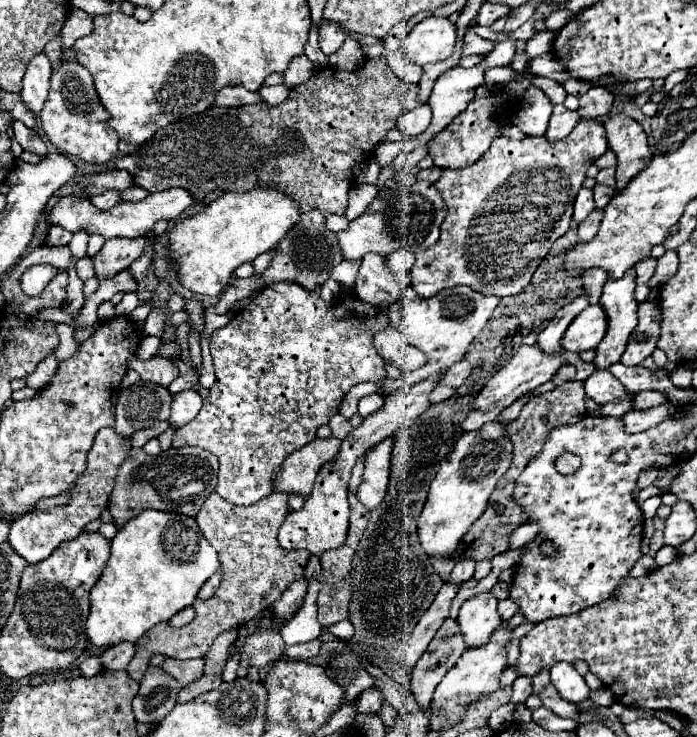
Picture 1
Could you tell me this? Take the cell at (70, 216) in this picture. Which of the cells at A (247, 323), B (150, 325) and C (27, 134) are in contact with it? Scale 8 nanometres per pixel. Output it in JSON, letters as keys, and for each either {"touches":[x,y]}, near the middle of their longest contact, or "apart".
{"A":"apart","B":"apart","C":"apart"}

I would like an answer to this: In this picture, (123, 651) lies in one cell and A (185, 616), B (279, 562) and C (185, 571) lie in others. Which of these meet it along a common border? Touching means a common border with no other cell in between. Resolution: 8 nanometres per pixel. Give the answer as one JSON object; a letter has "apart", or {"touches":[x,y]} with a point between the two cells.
{"A":"apart","B":{"touches":[132,657]},"C":{"touches":[119,643]}}

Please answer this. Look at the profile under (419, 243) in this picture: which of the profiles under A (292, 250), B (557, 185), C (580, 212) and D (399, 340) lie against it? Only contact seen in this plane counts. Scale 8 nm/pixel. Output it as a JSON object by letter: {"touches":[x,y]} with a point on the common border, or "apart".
{"A":{"touches":[339,246]},"B":{"touches":[441,222]},"C":"apart","D":"apart"}

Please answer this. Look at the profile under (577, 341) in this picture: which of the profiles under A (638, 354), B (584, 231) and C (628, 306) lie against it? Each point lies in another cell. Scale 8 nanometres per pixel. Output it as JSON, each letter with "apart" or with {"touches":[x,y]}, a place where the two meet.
{"A":"apart","B":"apart","C":{"touches":[607,325]}}

